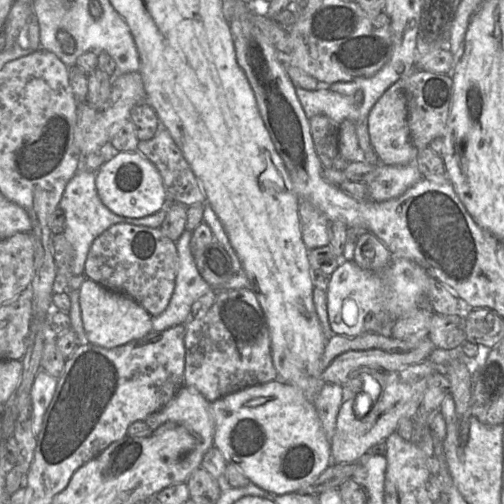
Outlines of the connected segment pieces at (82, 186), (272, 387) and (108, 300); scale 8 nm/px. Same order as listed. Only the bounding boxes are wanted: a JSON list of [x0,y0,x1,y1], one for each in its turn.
[[53,170,166,293],[210,380,331,494],[78,278,153,348]]

